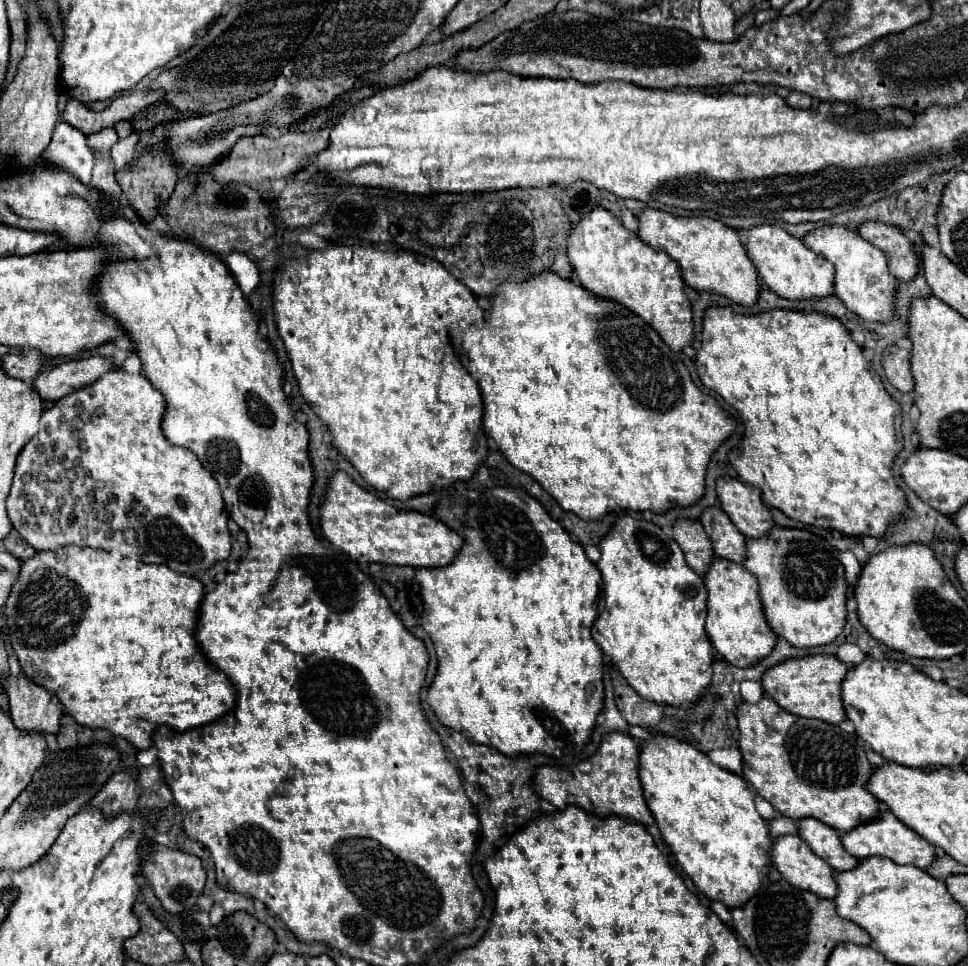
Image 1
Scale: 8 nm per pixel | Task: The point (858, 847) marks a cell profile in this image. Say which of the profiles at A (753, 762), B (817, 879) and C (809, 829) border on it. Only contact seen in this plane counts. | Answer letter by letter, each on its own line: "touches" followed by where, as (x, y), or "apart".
A: touches (859, 824)
B: apart
C: touches (845, 849)

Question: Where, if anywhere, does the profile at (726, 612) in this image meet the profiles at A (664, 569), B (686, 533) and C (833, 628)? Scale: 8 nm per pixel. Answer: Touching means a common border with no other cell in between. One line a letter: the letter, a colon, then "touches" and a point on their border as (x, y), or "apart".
A: touches (706, 615)
B: touches (707, 566)
C: touches (760, 600)

